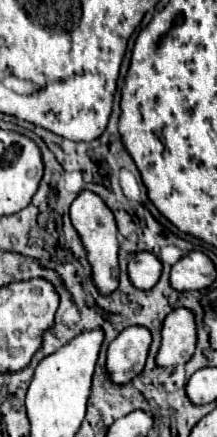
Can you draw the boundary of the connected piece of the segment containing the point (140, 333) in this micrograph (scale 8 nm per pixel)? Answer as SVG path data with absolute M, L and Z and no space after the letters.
M126 327L110 345L106 355L106 369L110 381L124 385L132 381L146 363L148 347L152 343L150 331L142 327Z

